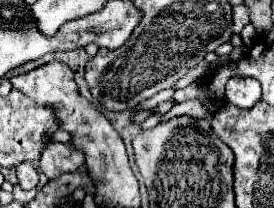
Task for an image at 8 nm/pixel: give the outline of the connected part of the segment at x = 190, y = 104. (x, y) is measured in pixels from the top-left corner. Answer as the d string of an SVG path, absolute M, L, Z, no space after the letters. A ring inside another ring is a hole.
M185 100L185 102L181 102L181 104L175 104L175 106L163 116L161 122L167 122L167 120L171 120L171 118L175 118L175 116L183 116L183 114L193 116L193 118L201 118L201 116L205 116L203 110L205 110L205 108L203 108L199 102L195 102L195 100Z

